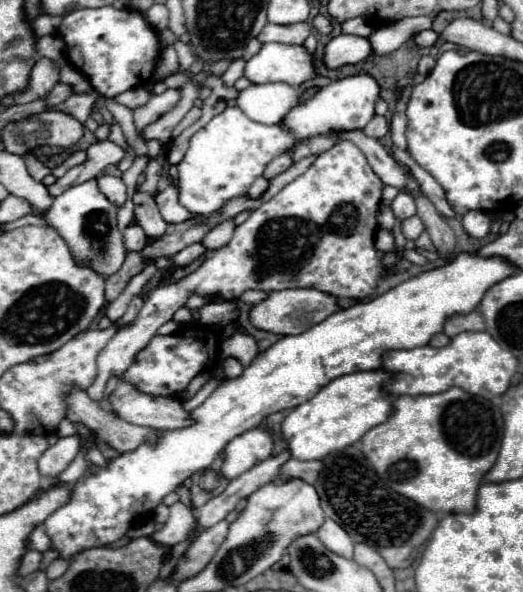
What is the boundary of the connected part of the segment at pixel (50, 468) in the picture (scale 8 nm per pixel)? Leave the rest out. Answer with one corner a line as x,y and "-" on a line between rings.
79,436
59,438
55,444
45,450
45,454
39,456
39,460
37,460
39,474
45,478
59,476
71,464
71,460
77,456
79,448
81,448

